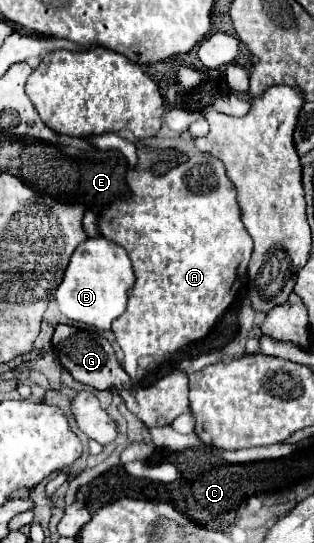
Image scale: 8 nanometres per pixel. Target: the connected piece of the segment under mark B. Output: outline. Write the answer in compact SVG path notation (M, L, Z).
M98 236L84 240L72 254L70 264L64 272L62 284L56 288L56 302L60 312L74 320L94 326L98 330L110 330L110 324L124 314L128 292L132 290L136 276L132 272L132 262L122 246Z

